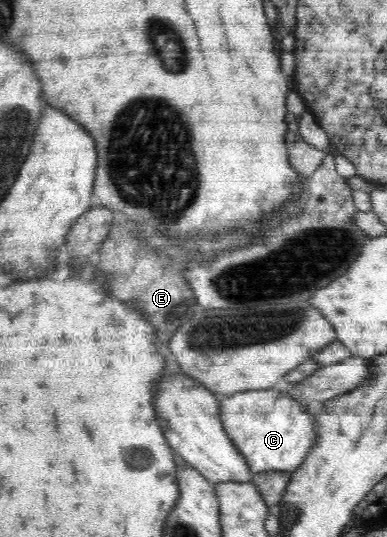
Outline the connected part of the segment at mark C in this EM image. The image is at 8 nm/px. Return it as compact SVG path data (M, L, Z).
M274 388L247 390L219 402L220 420L234 447L246 457L254 474L264 471L293 473L316 445L316 421L309 410L286 392Z

